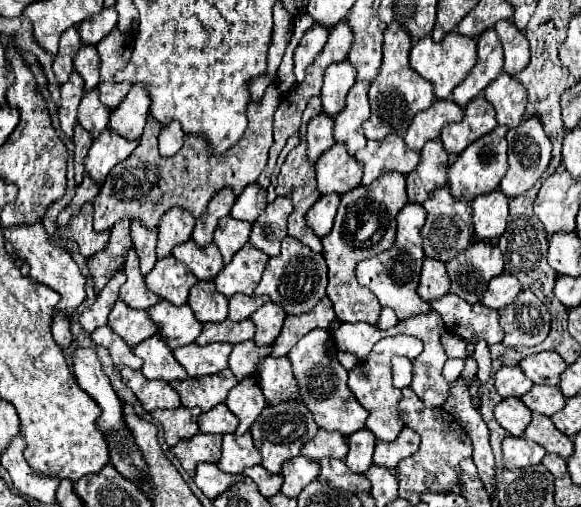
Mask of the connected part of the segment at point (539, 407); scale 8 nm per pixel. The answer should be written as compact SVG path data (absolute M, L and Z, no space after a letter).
M533 386L523 398L521 398L533 412L553 416L565 406L565 396L561 394L559 386Z

